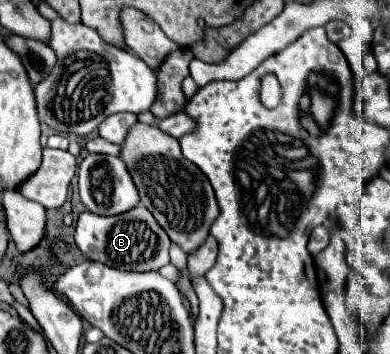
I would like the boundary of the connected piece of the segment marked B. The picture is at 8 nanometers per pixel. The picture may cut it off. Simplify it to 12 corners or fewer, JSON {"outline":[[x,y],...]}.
{"outline":[[143,207],[81,213],[75,245],[121,271],[159,271],[171,239]]}

